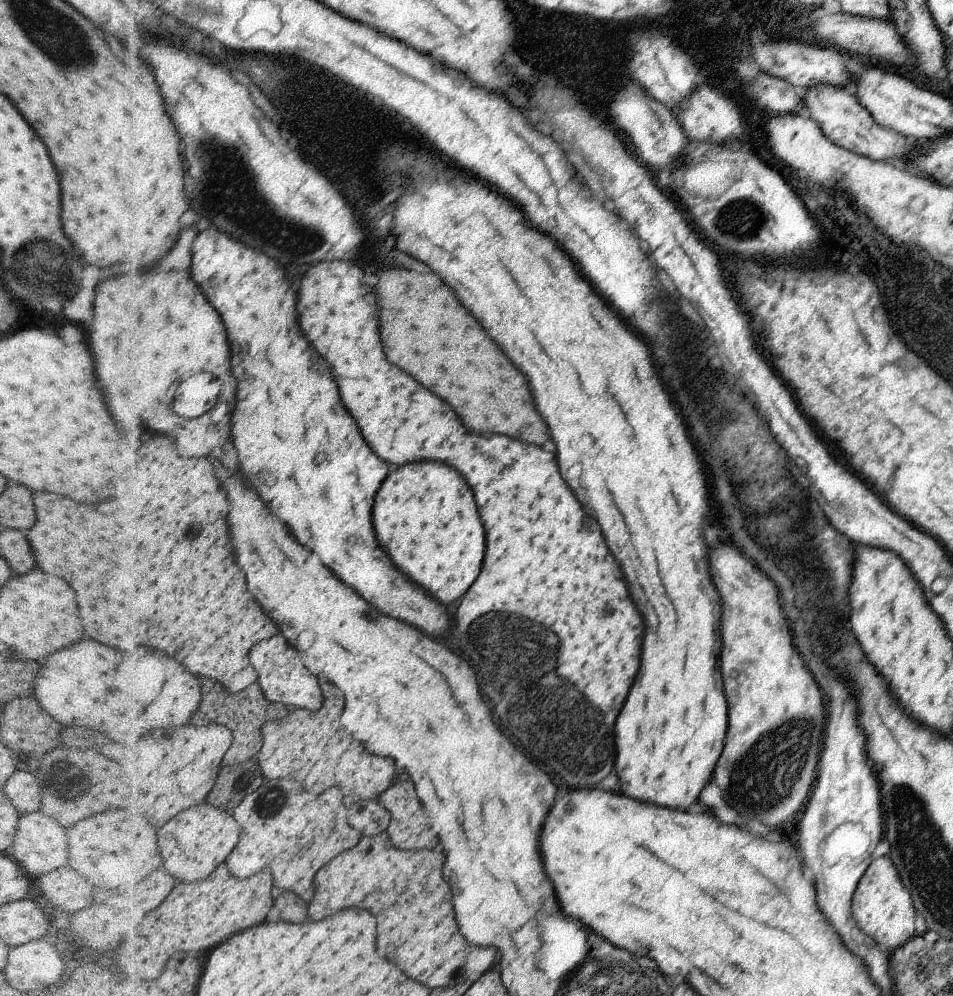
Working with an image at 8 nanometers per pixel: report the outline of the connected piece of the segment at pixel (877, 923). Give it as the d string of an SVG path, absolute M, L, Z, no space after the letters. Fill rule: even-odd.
M882 856L871 860L871 866L864 872L858 890L851 900L851 907L859 927L881 946L894 950L902 947L902 944L906 944L914 936L916 912L912 901L913 898L908 894L908 889L903 884L902 877L898 876L894 864L888 856Z

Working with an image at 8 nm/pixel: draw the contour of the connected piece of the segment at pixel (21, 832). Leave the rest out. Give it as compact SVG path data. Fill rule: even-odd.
M41 810L21 815L18 819L12 846L6 850L6 854L11 859L14 859L33 881L48 874L51 870L68 865L68 853L67 829L60 826L60 823L55 818L44 814Z

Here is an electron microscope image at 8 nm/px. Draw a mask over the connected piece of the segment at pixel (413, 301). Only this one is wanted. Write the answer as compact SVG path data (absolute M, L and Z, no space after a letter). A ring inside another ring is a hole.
M388 268L380 274L376 296L380 296L380 340L384 344L384 354L388 360L392 360L392 364L410 376L416 374L416 380L420 380L420 384L432 388L432 392L436 392L442 400L448 400L448 404L460 412L460 420L464 420L466 428L480 434L506 434L540 446L550 438L542 416L536 412L526 378L510 364L502 350L496 348L496 344L474 320L474 316L466 312L452 290L436 274L420 274L406 268Z

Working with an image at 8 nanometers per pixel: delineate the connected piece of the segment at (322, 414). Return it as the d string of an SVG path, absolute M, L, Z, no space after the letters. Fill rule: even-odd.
M212 226L210 230L202 232L200 238L196 240L194 246L194 276L198 280L198 284L208 292L208 298L212 300L212 304L216 304L218 312L224 316L224 322L228 326L230 332L230 346L232 346L232 366L234 366L234 374L240 382L240 390L238 390L238 406L234 412L234 438L236 438L236 446L240 450L240 458L242 458L242 466L246 476L250 478L250 482L260 490L260 494L264 496L264 500L268 500L268 504L272 504L272 510L278 512L280 516L284 516L284 520L288 520L288 524L292 524L292 532L296 532L296 536L300 536L300 542L306 548L312 548L314 552L318 552L324 562L334 568L338 572L338 576L352 584L366 600L370 600L372 604L376 604L376 608L388 616L396 616L396 620L404 620L428 634L436 634L436 638L444 638L446 634L450 634L450 616L444 604L436 602L434 598L430 598L420 586L412 584L410 580L406 580L406 576L394 568L394 564L390 562L390 558L386 556L386 552L380 548L380 544L376 542L376 528L374 528L374 504L376 504L376 490L380 488L380 484L384 482L384 478L388 476L388 464L382 462L376 452L370 448L370 444L366 442L356 418L348 412L348 408L342 404L342 396L340 396L340 388L334 380L332 368L328 364L328 360L308 342L308 338L304 336L304 332L300 330L298 324L298 294L292 294L296 290L292 290L292 284L288 282L288 276L284 272L284 268L280 268L280 264L270 258L268 254L264 254L262 250L256 248L248 248L246 244L242 244L236 238L230 238L228 234L220 232L216 226Z

